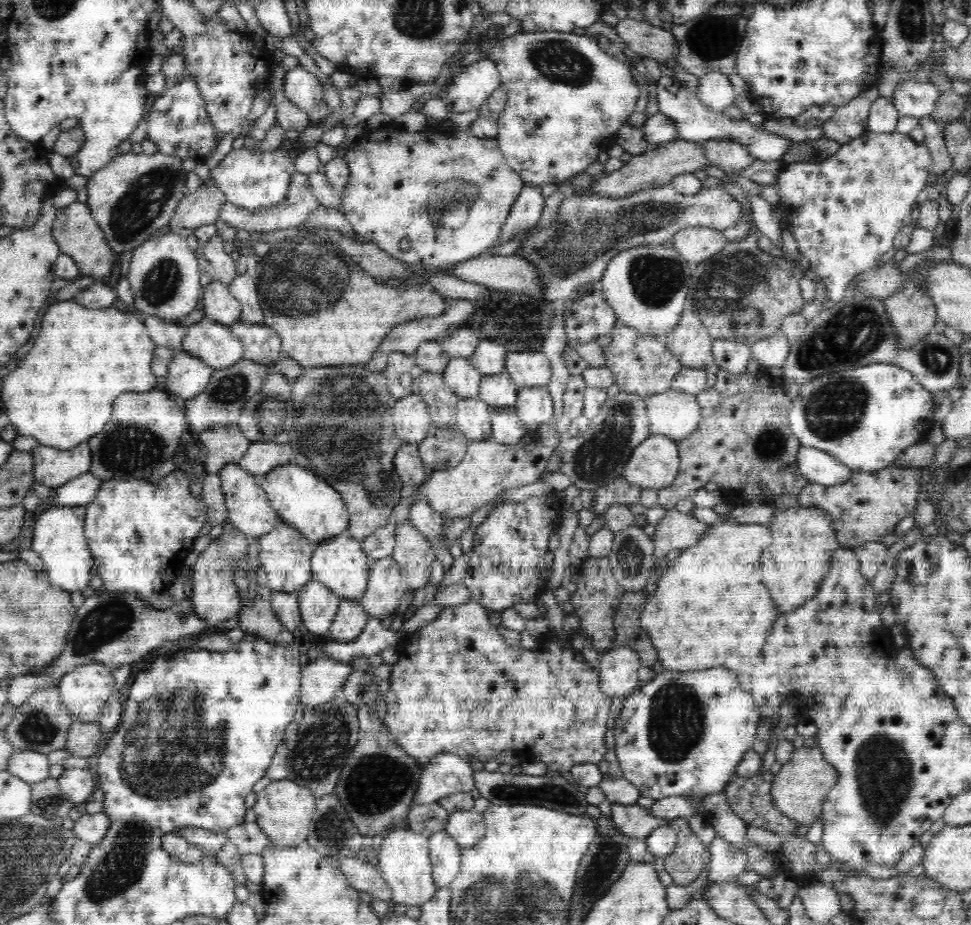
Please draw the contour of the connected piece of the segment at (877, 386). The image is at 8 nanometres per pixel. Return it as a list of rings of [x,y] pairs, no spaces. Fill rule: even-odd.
[[[875,363],[867,366],[860,366],[853,370],[846,370],[845,372],[834,372],[820,377],[814,377],[810,382],[805,383],[799,390],[799,396],[792,401],[790,410],[788,410],[788,421],[791,432],[800,440],[801,446],[816,448],[823,450],[825,453],[831,454],[837,458],[842,464],[845,464],[850,470],[876,472],[884,468],[892,467],[896,458],[913,444],[922,442],[924,434],[932,430],[932,426],[936,425],[934,419],[935,405],[933,402],[933,393],[928,391],[924,386],[921,386],[916,378],[908,371],[898,367],[896,364],[889,363]]]

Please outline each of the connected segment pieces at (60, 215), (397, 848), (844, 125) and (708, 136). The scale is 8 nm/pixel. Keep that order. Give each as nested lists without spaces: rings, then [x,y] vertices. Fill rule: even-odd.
[[[76,201],[60,208],[51,226],[51,235],[58,243],[61,254],[70,257],[74,265],[78,265],[81,276],[90,276],[100,283],[111,284],[109,278],[114,253],[86,203]]]
[[[403,825],[395,827],[384,834],[382,850],[378,852],[378,871],[382,879],[392,889],[392,904],[401,903],[406,906],[422,906],[431,900],[437,887],[433,878],[433,867],[429,854],[429,838],[417,834]]]
[[[875,85],[853,98],[848,104],[837,107],[832,118],[822,126],[824,136],[841,144],[862,136],[868,131],[867,118],[870,106],[880,96],[878,86]]]
[[[664,72],[657,81],[657,99],[659,112],[670,117],[676,123],[679,139],[692,142],[712,140],[712,138],[725,138],[730,142],[745,146],[754,159],[769,162],[782,160],[785,154],[794,146],[790,139],[766,132],[763,128],[752,125],[745,117],[741,119],[730,119],[722,111],[714,111],[704,106],[695,92],[690,91],[674,76]]]

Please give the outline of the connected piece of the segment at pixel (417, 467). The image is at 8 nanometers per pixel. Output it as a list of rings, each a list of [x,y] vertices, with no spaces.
[[[416,443],[402,444],[393,461],[395,471],[403,482],[403,487],[418,486],[426,478],[424,464],[422,464],[422,457],[420,457]]]

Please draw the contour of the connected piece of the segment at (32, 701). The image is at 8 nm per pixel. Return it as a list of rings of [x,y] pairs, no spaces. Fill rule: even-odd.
[[[58,688],[37,690],[15,710],[11,721],[3,730],[4,738],[15,751],[36,751],[46,755],[48,752],[64,749],[67,730],[74,721],[75,717],[64,706]]]

